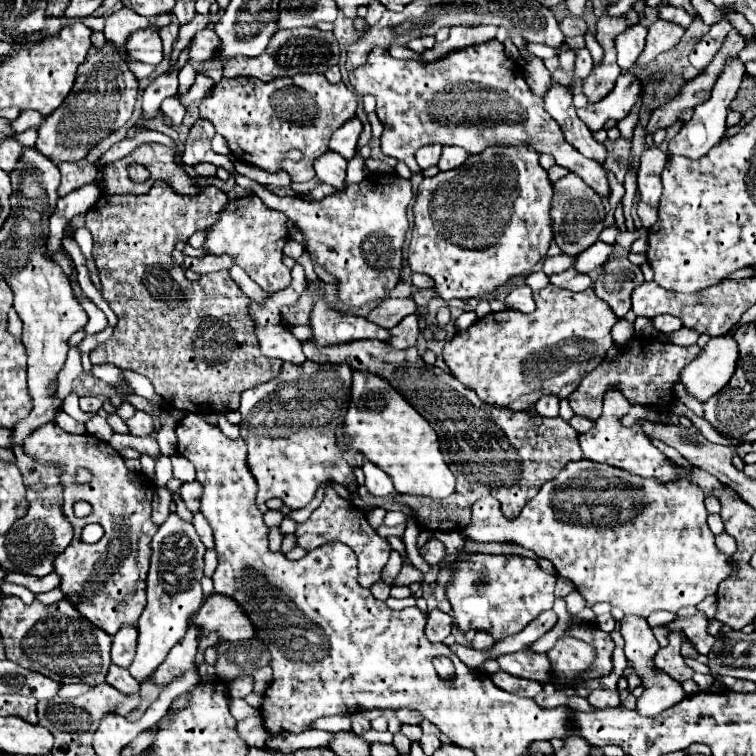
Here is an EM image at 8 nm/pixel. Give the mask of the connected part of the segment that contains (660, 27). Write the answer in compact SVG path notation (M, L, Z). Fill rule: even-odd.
M657 19L657 21L649 27L647 43L645 43L645 49L643 49L641 57L637 59L637 65L639 65L639 67L645 67L645 65L649 65L659 53L669 51L671 47L675 47L675 45L681 41L683 33L685 33L685 31L683 31L679 25Z

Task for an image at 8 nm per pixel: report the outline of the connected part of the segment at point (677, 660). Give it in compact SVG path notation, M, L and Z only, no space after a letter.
M677 629L669 635L669 645L659 649L657 655L655 655L655 667L659 667L659 671L671 675L671 679L675 681L685 681L685 679L693 679L695 683L699 683L703 687L703 691L707 691L715 681L709 677L709 675L703 675L703 673L697 673L693 671L681 657L679 653L679 647L683 643L683 633Z

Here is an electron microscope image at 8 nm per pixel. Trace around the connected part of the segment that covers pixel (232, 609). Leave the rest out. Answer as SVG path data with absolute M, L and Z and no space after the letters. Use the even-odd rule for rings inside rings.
M213 593L205 601L195 623L203 627L203 635L217 631L219 637L225 637L227 641L247 641L255 637L255 627L251 627L251 619L243 607L233 603L231 597L219 593Z

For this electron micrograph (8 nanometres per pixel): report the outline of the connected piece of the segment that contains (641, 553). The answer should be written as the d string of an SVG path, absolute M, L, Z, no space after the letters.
M581 461L581 465L573 463L571 469L563 469L557 479L545 483L541 491L523 507L521 515L513 521L501 513L495 497L483 497L473 503L471 523L465 525L461 533L465 539L475 543L513 541L517 545L523 545L537 557L549 559L555 565L557 573L569 579L583 595L587 607L605 601L613 607L623 609L625 615L649 617L659 609L675 613L681 607L699 605L707 595L717 593L717 587L723 579L733 577L733 557L727 557L717 549L715 535L707 527L707 511L703 503L705 495L703 491L699 491L699 487L695 487L695 483L681 479L677 483L663 485L655 479L645 481L633 477L629 485L623 481L623 485L612 487L611 480L599 475L603 469L607 469L607 465L597 465L591 461Z

